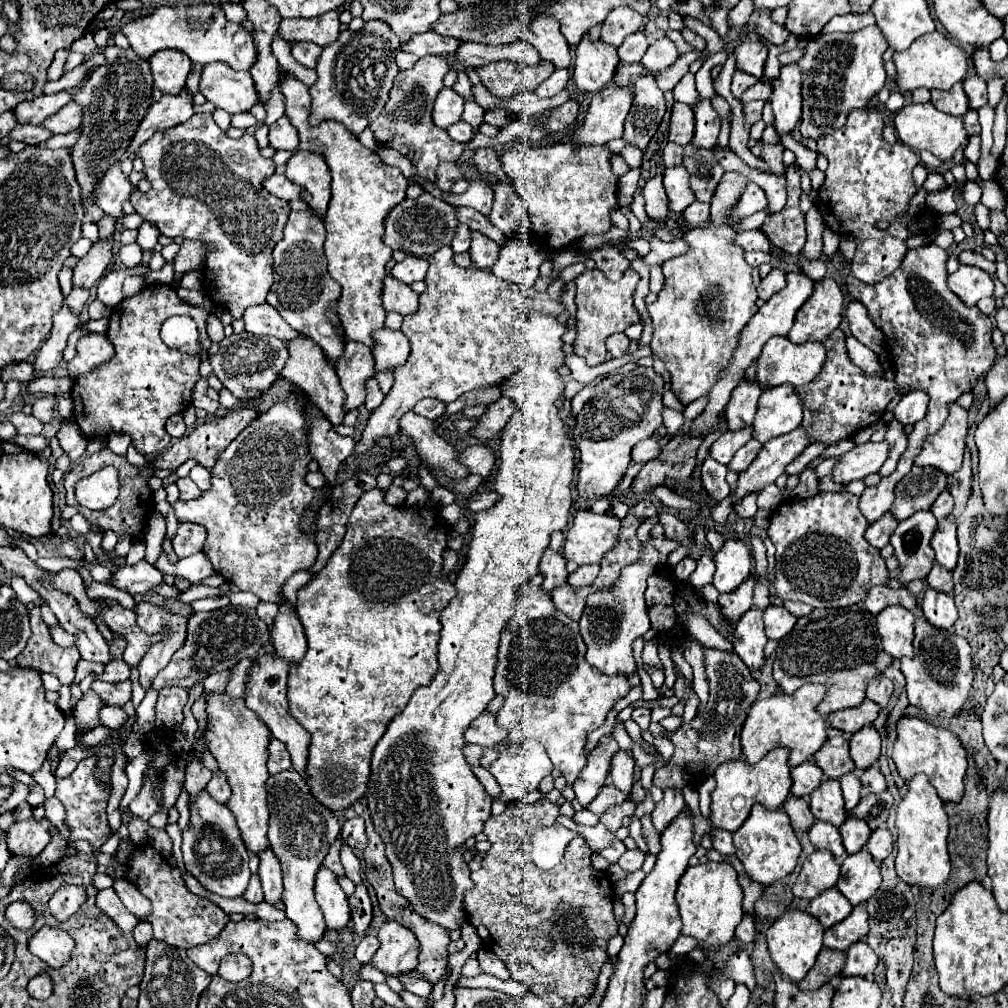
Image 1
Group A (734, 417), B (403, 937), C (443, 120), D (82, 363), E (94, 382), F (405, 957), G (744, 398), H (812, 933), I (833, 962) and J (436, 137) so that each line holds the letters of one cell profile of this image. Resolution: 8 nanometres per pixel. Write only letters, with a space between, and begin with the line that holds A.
A G
B F
C
D
E
H
I
J

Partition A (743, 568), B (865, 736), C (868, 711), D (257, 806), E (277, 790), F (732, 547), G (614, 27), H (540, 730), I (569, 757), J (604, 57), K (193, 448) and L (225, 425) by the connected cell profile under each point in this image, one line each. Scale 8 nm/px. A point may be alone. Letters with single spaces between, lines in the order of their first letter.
A F
B
C
D
E
G
H I
J
K L

